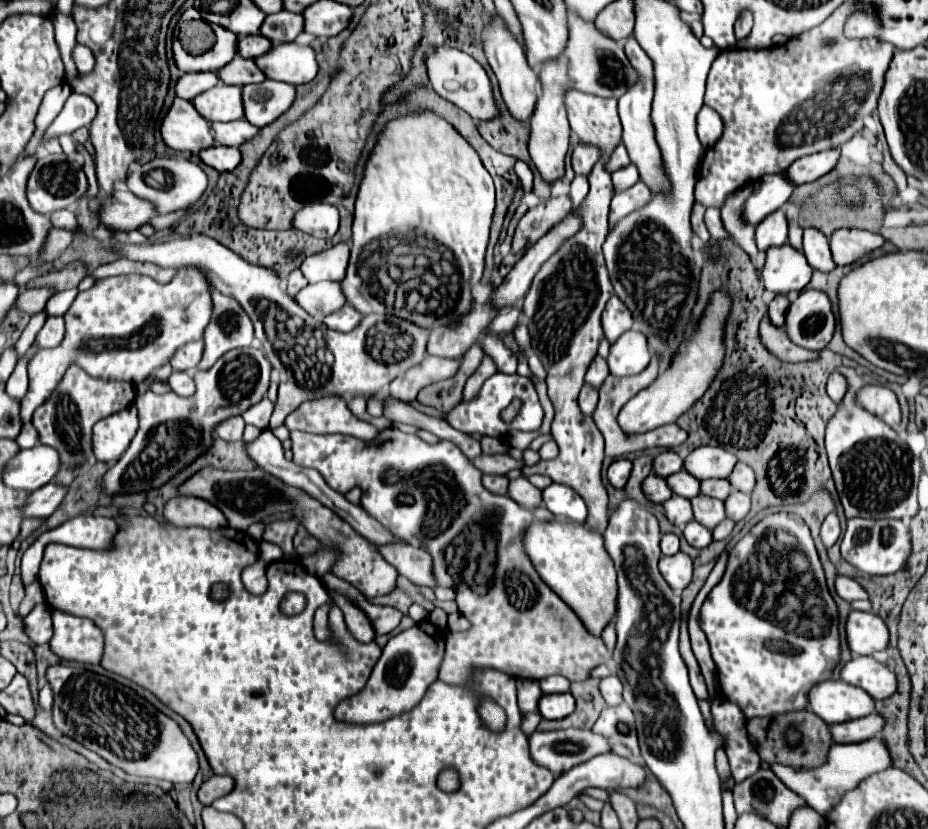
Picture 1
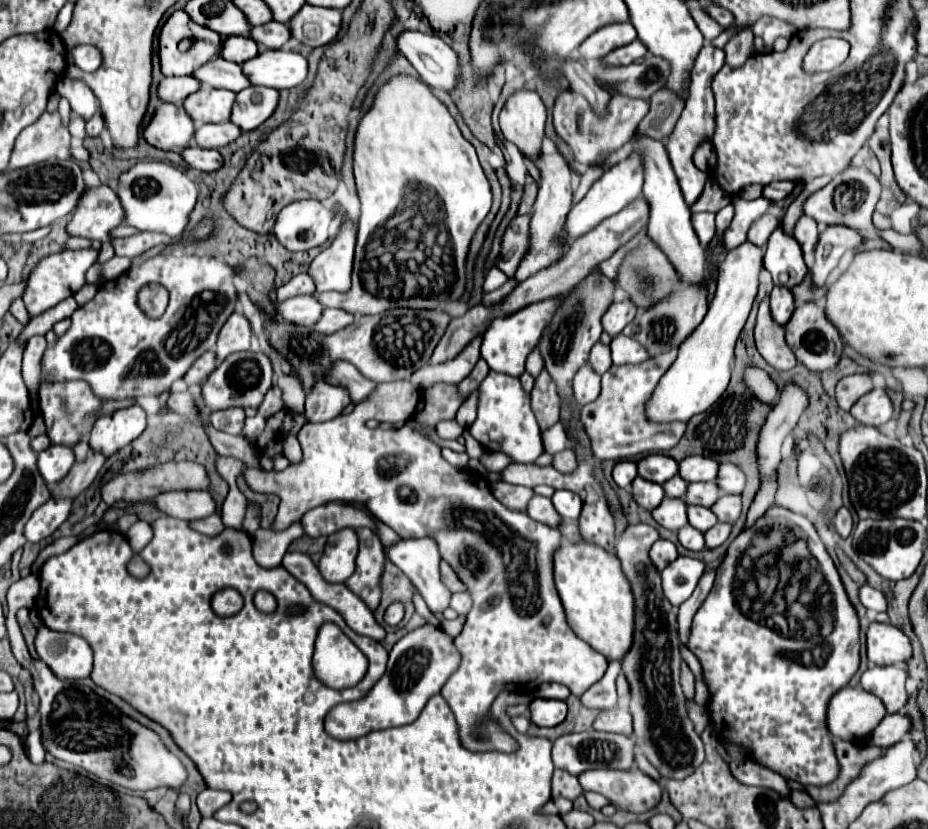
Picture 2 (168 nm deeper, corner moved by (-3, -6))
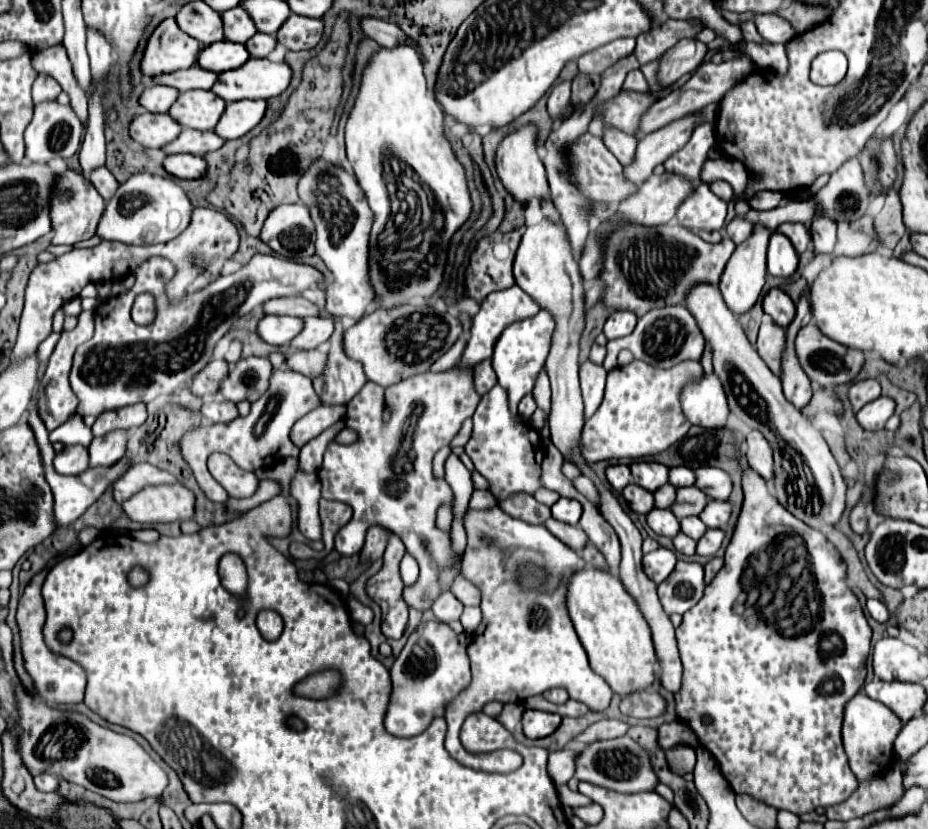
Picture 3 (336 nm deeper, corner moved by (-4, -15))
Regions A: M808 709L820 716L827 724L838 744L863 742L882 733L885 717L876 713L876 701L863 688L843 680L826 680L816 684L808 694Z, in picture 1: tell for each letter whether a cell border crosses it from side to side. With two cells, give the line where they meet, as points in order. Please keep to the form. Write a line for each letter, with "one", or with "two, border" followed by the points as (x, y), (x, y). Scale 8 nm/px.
A: two, border (875, 713), (869, 713), (862, 717), (830, 725)

